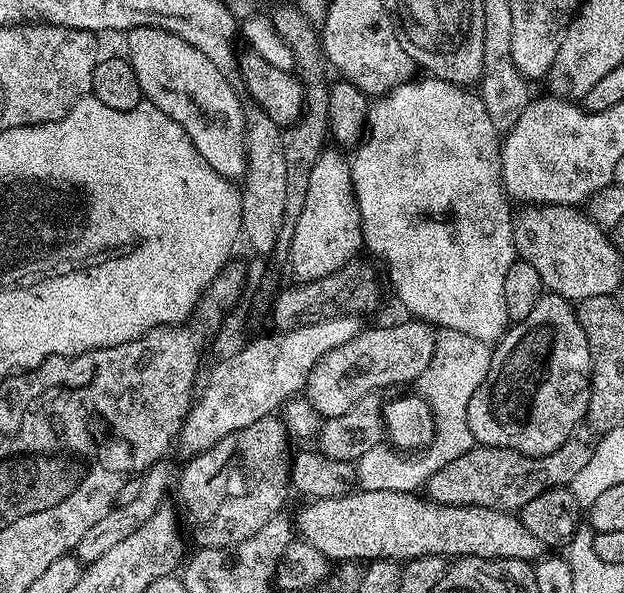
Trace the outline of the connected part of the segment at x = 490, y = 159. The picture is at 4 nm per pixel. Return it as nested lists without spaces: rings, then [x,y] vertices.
[[[413,78],[405,80],[403,84],[396,85],[391,92],[387,94],[380,94],[371,101],[368,109],[368,118],[366,121],[366,138],[361,139],[358,147],[355,149],[356,157],[351,157],[350,163],[352,166],[352,192],[356,195],[356,205],[360,211],[360,229],[364,232],[364,243],[365,249],[369,248],[373,252],[371,255],[375,257],[377,261],[385,260],[388,263],[388,276],[386,272],[386,280],[392,283],[392,288],[396,291],[398,299],[404,303],[405,313],[411,314],[413,317],[419,318],[433,326],[439,326],[441,329],[449,332],[461,332],[462,334],[470,334],[470,338],[478,338],[479,340],[487,340],[489,342],[495,342],[504,335],[506,329],[509,327],[510,321],[506,314],[506,270],[512,264],[513,260],[517,259],[516,254],[516,243],[512,237],[512,222],[514,219],[514,208],[510,203],[510,197],[504,190],[504,179],[500,173],[500,145],[502,143],[502,136],[494,123],[490,120],[490,116],[486,112],[486,106],[480,100],[479,95],[475,91],[469,90],[467,87],[459,84],[451,84],[445,80],[438,80],[435,78],[424,78],[428,80],[419,80],[419,78]]]

